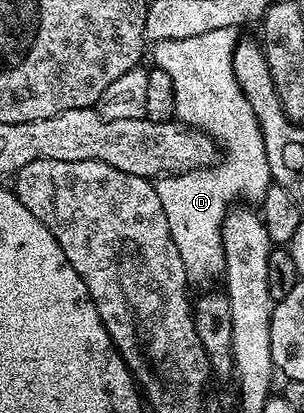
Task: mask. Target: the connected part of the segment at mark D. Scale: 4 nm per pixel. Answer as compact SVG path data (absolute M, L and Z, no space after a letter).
M231 27L214 29L214 33L162 41L155 44L150 51L150 59L151 55L153 59L151 62L166 73L170 73L174 81L175 118L212 136L212 140L222 152L218 162L211 167L205 167L203 171L187 171L185 175L165 175L155 180L158 201L162 201L170 233L178 245L178 253L182 253L182 261L189 280L196 282L197 279L200 283L214 278L215 275L217 278L224 270L222 229L230 208L239 200L236 198L241 195L244 198L241 200L259 201L263 199L266 189L273 186L270 165L266 162L266 145L262 145L262 129L258 125L258 117L254 117L254 109L250 109L250 101L246 101L232 72L232 50L238 42L236 35L237 32Z

